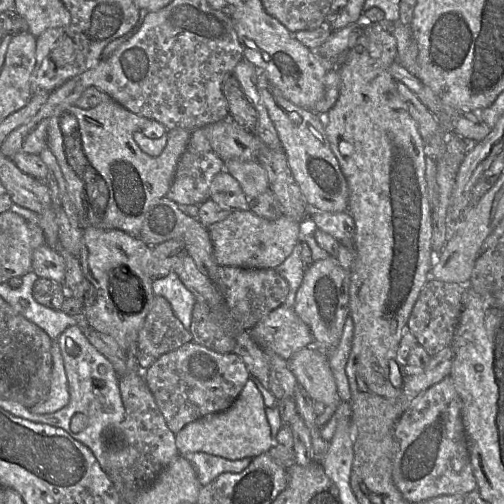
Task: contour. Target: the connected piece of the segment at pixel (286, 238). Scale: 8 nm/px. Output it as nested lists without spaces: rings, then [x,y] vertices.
[[[233,210],[223,221],[208,227],[213,244],[213,254],[220,266],[233,266],[254,269],[276,269],[291,253],[293,247],[300,242],[300,223],[281,215],[276,220],[267,220],[249,210]]]

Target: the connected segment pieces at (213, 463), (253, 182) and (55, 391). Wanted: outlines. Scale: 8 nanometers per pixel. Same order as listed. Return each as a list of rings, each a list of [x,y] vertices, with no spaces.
[[[192,452],[181,455],[193,465],[197,478],[202,486],[209,484],[222,473],[240,473],[252,461],[250,457],[228,460],[204,452]]]
[[[225,161],[225,169],[239,182],[248,198],[257,197],[269,190],[267,173],[258,161]]]
[[[53,340],[51,353],[52,374],[50,391],[43,402],[30,408],[35,414],[54,413],[64,408],[70,400],[68,380],[58,340]]]

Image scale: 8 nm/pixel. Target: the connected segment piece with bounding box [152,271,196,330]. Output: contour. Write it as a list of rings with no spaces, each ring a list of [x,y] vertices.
[[[172,271],[163,278],[153,279],[152,289],[155,295],[164,297],[170,303],[175,316],[189,330],[196,299],[179,276]]]

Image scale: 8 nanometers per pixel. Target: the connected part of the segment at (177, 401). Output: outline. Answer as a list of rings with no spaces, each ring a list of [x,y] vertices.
[[[191,341],[161,355],[143,370],[143,377],[167,426],[176,435],[190,422],[227,410],[251,376],[237,354],[218,353]]]

